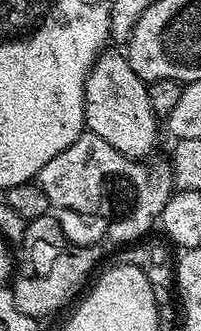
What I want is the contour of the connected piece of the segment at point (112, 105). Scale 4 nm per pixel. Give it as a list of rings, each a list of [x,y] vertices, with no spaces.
[[[115,48],[104,49],[91,65],[85,80],[83,120],[90,133],[101,136],[105,144],[113,144],[117,152],[136,160],[147,160],[155,150],[159,138],[160,119],[150,108],[148,83],[144,82],[129,64],[126,53],[119,54]]]

